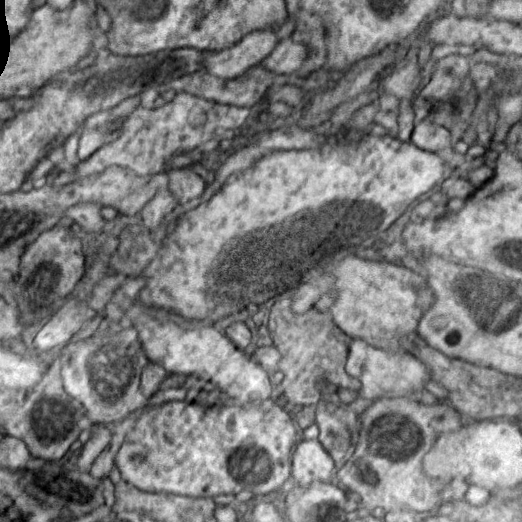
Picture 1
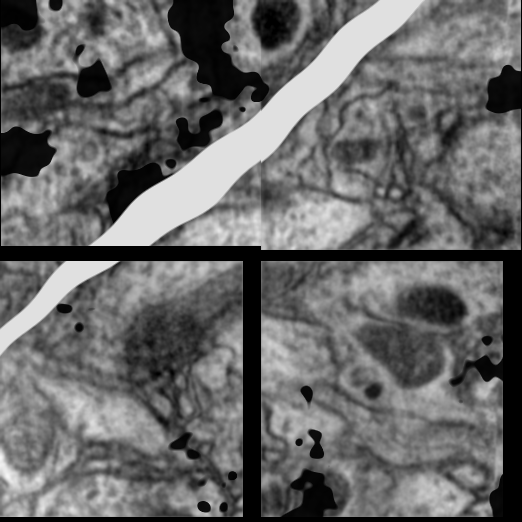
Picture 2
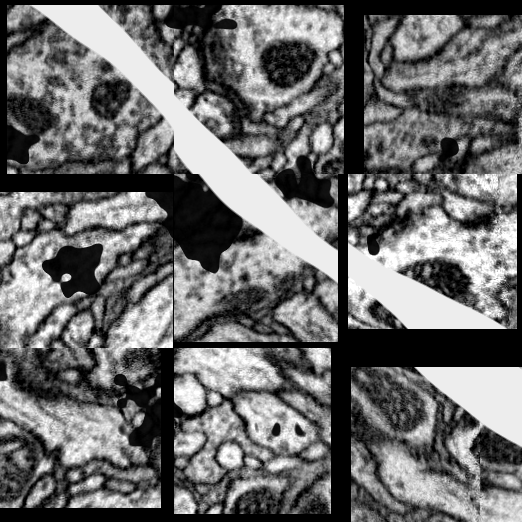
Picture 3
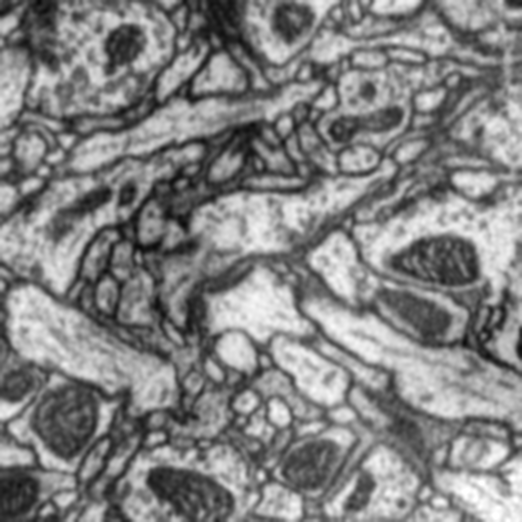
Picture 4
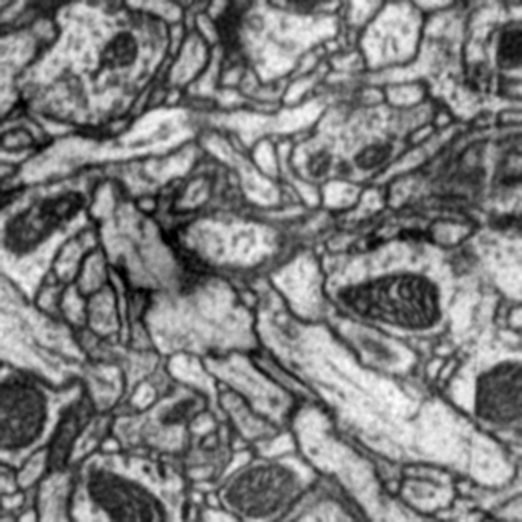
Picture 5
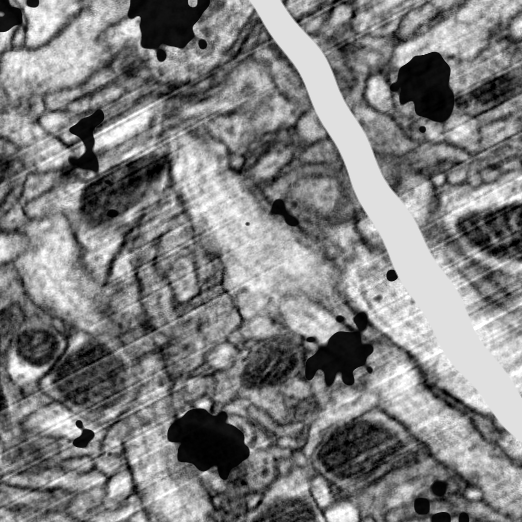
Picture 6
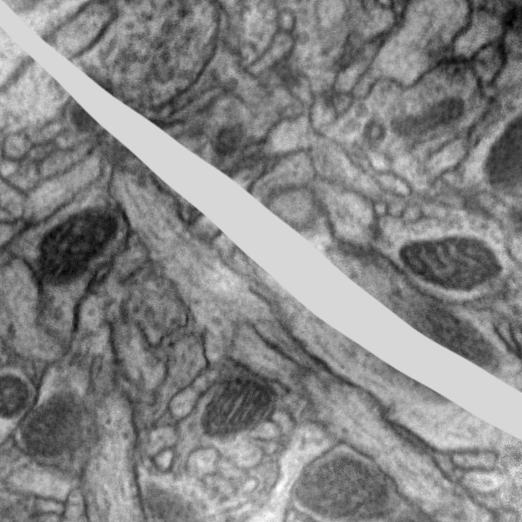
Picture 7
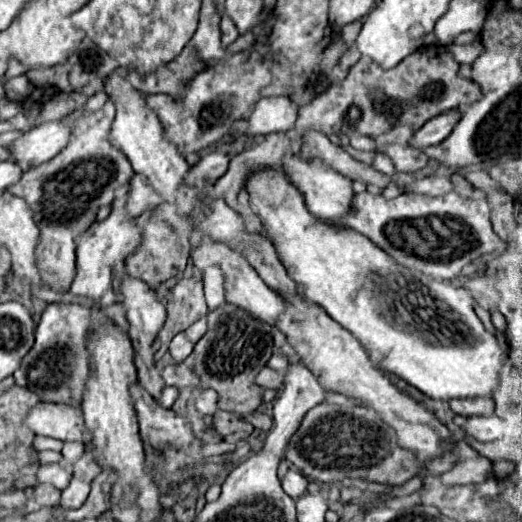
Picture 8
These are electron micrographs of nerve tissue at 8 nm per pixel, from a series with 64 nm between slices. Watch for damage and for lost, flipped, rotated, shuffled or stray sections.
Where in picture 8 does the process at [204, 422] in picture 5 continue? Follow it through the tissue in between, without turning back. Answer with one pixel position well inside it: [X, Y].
[269, 379]

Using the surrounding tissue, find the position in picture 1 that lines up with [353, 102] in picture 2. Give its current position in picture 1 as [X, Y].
[445, 58]

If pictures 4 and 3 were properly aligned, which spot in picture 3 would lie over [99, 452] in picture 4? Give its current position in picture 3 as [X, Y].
[39, 496]

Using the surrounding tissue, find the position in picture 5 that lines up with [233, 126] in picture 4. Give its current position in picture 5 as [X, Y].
[214, 144]

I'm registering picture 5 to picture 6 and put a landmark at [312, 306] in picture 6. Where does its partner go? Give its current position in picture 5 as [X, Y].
[225, 349]

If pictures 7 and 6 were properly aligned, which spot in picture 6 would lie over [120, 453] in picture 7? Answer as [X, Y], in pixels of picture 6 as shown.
[157, 399]

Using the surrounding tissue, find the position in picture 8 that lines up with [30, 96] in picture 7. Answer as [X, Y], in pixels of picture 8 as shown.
[32, 40]

